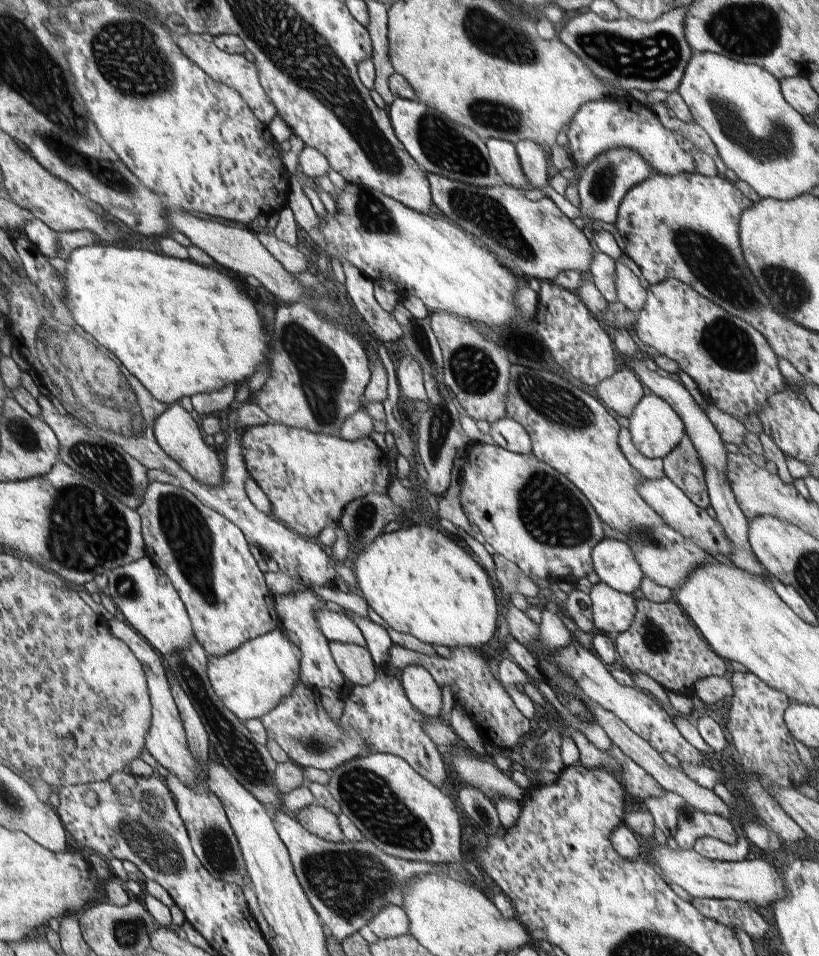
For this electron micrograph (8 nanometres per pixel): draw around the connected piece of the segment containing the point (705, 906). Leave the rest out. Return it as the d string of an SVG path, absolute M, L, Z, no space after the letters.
M695 898L694 904L704 916L728 925L732 930L733 926L740 926L752 939L760 938L766 932L766 920L748 903L734 899Z

